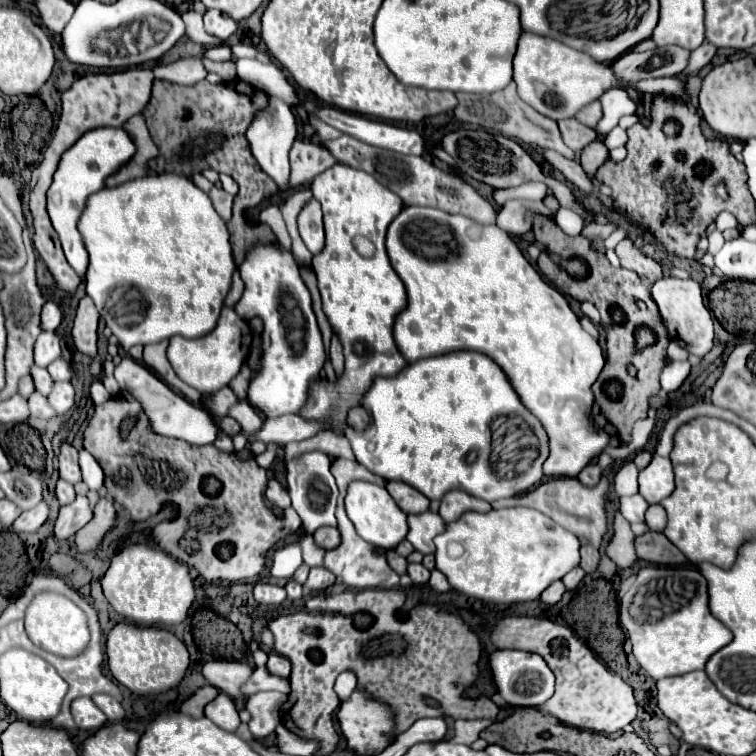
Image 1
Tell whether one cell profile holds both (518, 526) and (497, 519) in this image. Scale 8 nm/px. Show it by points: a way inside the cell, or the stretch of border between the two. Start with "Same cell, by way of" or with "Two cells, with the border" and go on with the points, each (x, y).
Same cell, by way of (505, 532)

